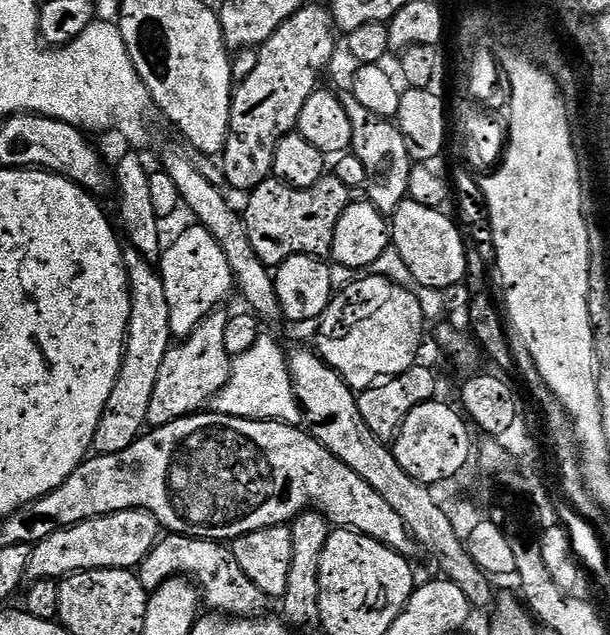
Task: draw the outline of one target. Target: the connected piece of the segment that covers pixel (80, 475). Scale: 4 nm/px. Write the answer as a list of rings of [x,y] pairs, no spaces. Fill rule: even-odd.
[[[168,423],[142,434],[140,439],[123,449],[123,453],[94,454],[86,458],[74,469],[71,477],[63,481],[63,485],[37,500],[41,505],[40,518],[50,519],[53,525],[71,527],[75,523],[120,511],[147,511],[158,521],[166,520],[164,471],[179,435],[178,424]]]

